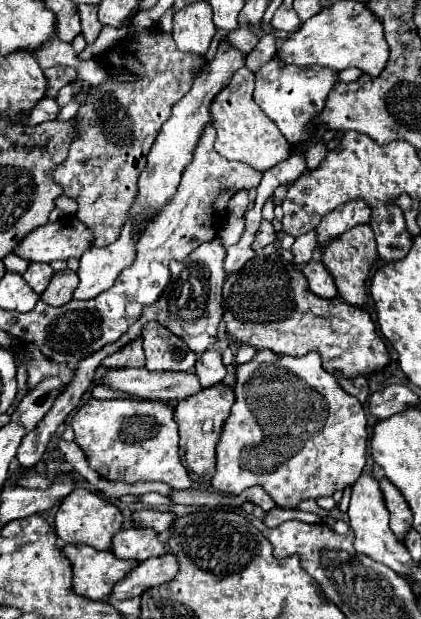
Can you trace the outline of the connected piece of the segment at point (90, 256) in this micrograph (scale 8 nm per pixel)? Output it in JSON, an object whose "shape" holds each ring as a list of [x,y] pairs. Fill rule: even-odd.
{"shape":[[[127,224],[121,236],[105,248],[89,248],[79,260],[79,286],[73,292],[75,300],[91,300],[93,296],[109,290],[117,274],[135,260],[133,228]]]}

